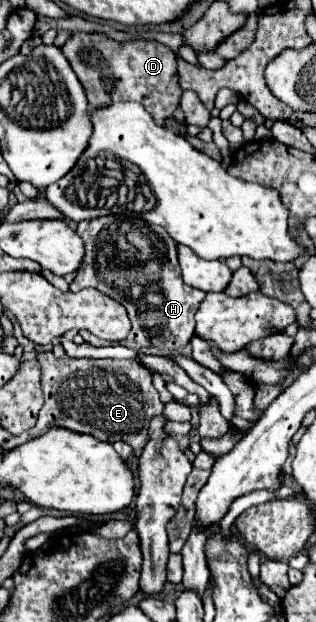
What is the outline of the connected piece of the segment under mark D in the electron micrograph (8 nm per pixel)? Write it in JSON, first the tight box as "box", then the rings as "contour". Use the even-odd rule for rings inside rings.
{"box":[62,34,182,124],"contour":[[[76,34],[62,46],[62,54],[82,82],[92,110],[132,100],[142,104],[152,114],[154,122],[164,124],[164,120],[178,108],[182,94],[176,74],[176,54],[154,40],[130,40],[118,42],[118,56],[114,58],[110,56],[110,44],[114,42],[102,34]]]}

